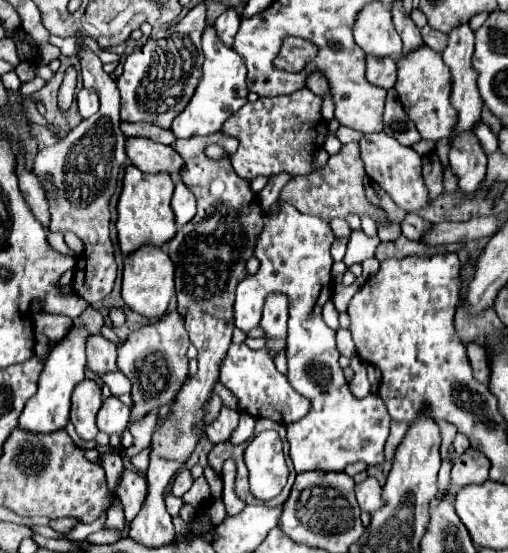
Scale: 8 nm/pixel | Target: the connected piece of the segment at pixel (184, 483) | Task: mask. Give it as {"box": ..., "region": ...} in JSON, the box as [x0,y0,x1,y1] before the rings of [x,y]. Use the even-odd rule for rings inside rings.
{"box":[169,469,193,498],"region":[[[185,469],[185,471],[181,471],[181,473],[177,475],[177,479],[175,479],[175,483],[173,483],[173,489],[171,489],[169,494],[181,498],[181,495],[183,495],[185,491],[189,491],[191,485],[193,485],[191,471]]]}

